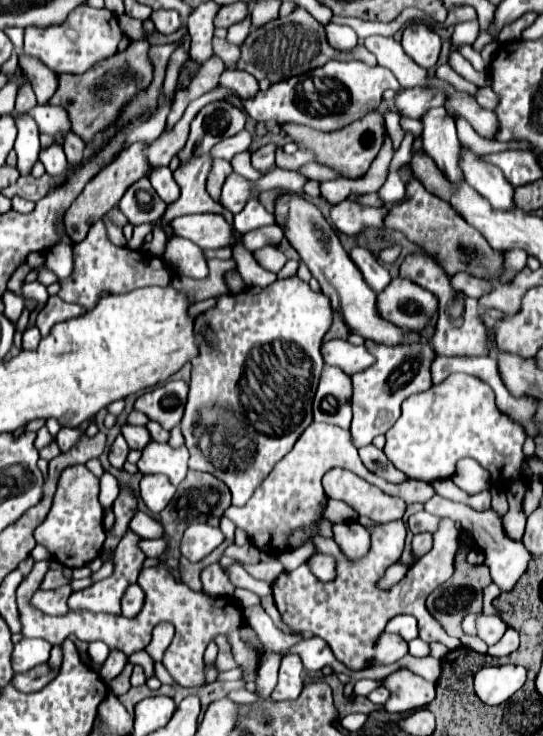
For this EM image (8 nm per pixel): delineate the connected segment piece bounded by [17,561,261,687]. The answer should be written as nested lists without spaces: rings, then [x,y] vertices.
[[[48,561],[35,563],[31,573],[23,579],[23,583],[17,589],[17,607],[19,607],[19,621],[21,621],[23,637],[43,637],[51,645],[55,645],[55,643],[63,643],[63,639],[73,633],[81,641],[103,641],[111,649],[121,649],[125,651],[125,655],[131,655],[133,651],[139,651],[149,645],[151,631],[157,623],[169,621],[175,625],[175,637],[173,637],[173,643],[165,651],[163,665],[177,685],[201,687],[205,683],[203,653],[205,653],[207,643],[211,643],[217,635],[227,637],[231,645],[231,653],[237,661],[237,667],[245,671],[245,677],[241,681],[247,683],[247,681],[257,679],[261,651],[239,635],[239,629],[245,627],[245,619],[243,619],[243,609],[233,597],[209,597],[205,593],[195,593],[185,583],[179,583],[167,569],[151,567],[151,569],[145,569],[141,575],[141,589],[145,593],[145,605],[135,617],[91,613],[91,611],[69,611],[63,617],[51,617],[29,607],[29,597],[33,595],[33,591],[39,589],[48,570]]]

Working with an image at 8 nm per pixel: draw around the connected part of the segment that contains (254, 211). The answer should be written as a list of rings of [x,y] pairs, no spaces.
[[[251,201],[251,209],[243,209],[240,213],[234,216],[234,228],[239,233],[247,233],[247,231],[253,231],[253,229],[259,229],[259,227],[265,227],[265,225],[271,225],[273,221],[267,221],[265,219],[265,207],[259,203],[259,201]]]

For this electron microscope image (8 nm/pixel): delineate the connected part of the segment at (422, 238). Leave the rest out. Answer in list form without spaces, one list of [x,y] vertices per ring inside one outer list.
[[[407,165],[409,179],[405,183],[405,201],[395,203],[383,223],[385,227],[393,231],[401,231],[409,241],[417,243],[419,247],[429,247],[429,251],[437,251],[441,259],[445,259],[445,267],[449,275],[455,275],[457,271],[469,271],[469,275],[497,275],[501,267],[501,253],[493,251],[489,243],[485,243],[485,237],[471,227],[461,213],[457,213],[447,201],[433,195],[425,189],[425,185],[413,175],[411,167]]]

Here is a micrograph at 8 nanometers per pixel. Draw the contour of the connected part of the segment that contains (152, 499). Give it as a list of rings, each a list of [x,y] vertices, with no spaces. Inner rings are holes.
[[[145,475],[141,479],[141,499],[151,513],[165,509],[169,499],[175,495],[175,487],[165,479],[165,475]]]

